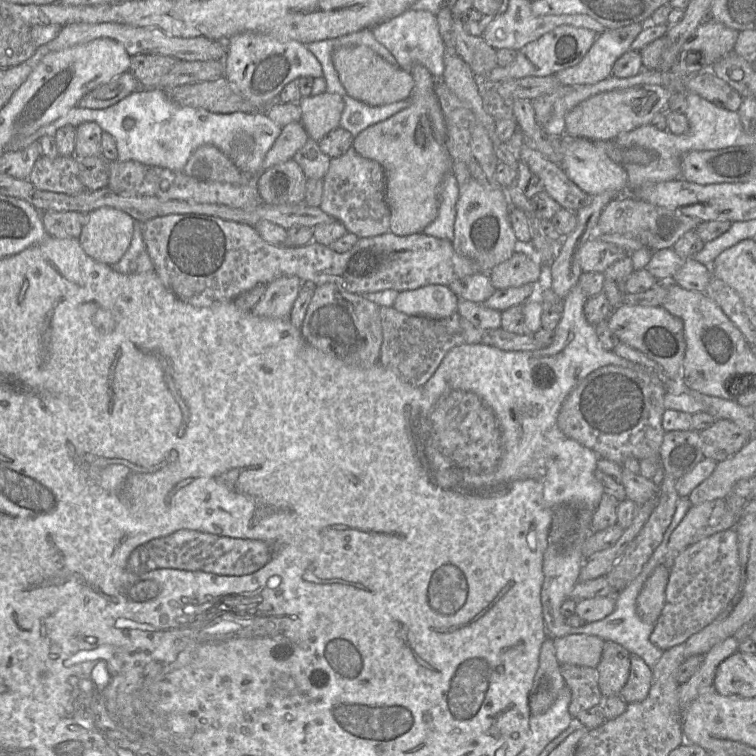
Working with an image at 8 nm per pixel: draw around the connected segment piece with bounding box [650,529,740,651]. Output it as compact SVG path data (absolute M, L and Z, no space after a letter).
M734 529L715 533L687 547L674 561L669 571L665 590L665 605L650 635L650 641L663 651L686 641L699 632L721 614L738 591L740 583L740 565L738 539Z

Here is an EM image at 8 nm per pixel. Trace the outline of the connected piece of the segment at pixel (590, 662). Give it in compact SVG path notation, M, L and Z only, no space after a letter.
M571 634L554 638L556 657L561 664L596 668L605 641L594 635Z

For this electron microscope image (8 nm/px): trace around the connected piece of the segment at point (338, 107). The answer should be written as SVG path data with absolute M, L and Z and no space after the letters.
M326 91L316 96L303 97L297 103L301 108L301 123L313 140L319 141L339 127L344 109L340 95Z

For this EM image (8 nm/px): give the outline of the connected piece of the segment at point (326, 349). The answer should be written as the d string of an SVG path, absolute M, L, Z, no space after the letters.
M335 283L316 288L300 330L309 344L347 365L369 368L378 362L383 340L380 306Z

